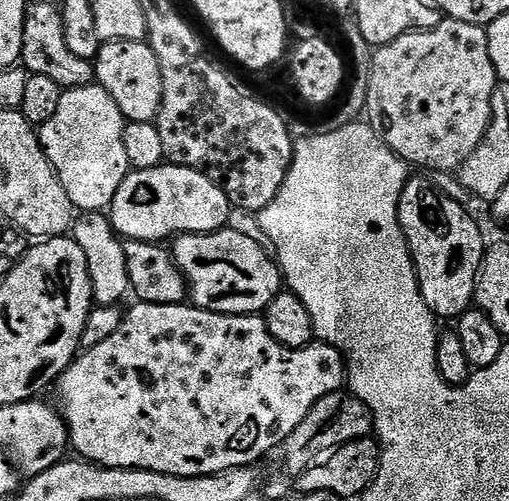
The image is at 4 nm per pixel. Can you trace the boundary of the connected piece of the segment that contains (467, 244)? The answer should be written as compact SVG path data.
M416 176L409 177L400 197L400 227L416 269L420 294L440 320L456 320L473 309L476 277L486 249L479 224L456 202L453 195L438 189L435 181Z

